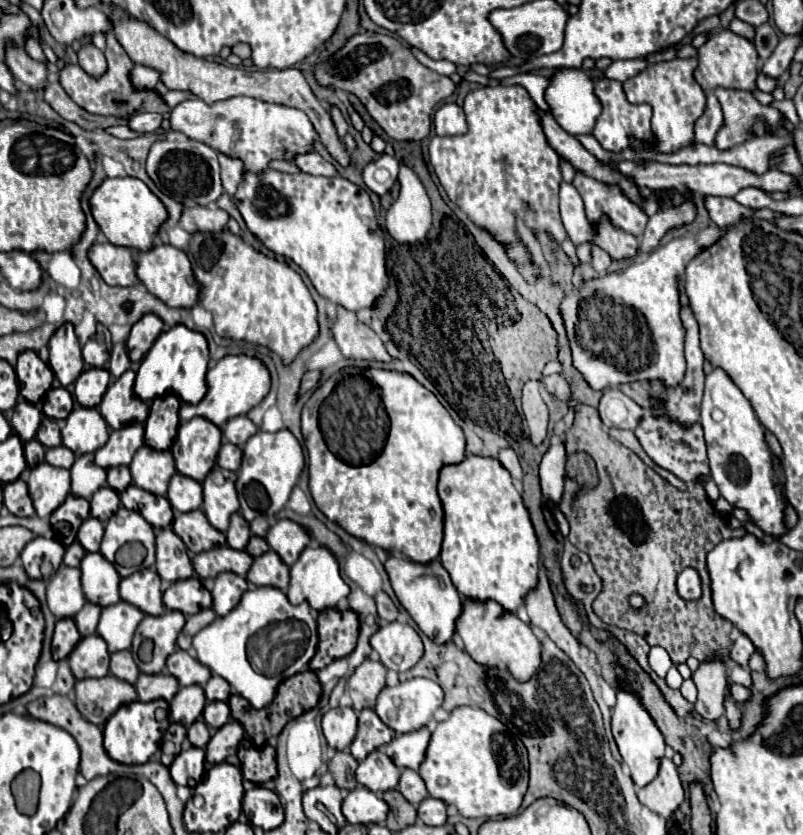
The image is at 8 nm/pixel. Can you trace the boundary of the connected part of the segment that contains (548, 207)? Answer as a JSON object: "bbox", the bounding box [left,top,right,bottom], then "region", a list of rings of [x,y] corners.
{"bbox":[429,86,567,284],"region":[[[485,86],[467,94],[463,104],[469,132],[463,136],[433,136],[429,142],[429,162],[445,188],[451,202],[455,202],[471,222],[491,234],[493,240],[505,246],[507,258],[515,262],[519,274],[527,284],[535,284],[541,278],[541,268],[531,260],[531,250],[525,246],[517,232],[517,218],[525,222],[531,232],[543,232],[555,242],[567,238],[567,232],[559,218],[559,184],[561,168],[557,152],[547,144],[545,134],[535,114],[535,102],[521,86]]]}

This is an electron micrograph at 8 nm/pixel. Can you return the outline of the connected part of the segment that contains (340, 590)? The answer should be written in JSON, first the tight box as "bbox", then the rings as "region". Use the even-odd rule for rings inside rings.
{"bbox":[287,546,349,612],"region":[[[307,546],[301,552],[299,560],[291,566],[291,584],[289,584],[289,590],[287,590],[289,602],[291,604],[309,602],[309,606],[313,610],[321,612],[323,608],[335,608],[337,602],[345,596],[349,596],[349,586],[341,578],[339,562],[337,562],[335,554],[325,546],[317,546],[317,548]]]}

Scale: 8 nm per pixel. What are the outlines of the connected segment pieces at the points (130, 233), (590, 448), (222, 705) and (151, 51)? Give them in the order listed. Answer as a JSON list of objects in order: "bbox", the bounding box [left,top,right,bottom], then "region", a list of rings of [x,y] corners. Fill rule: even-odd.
[{"bbox":[89,176,167,250],"region":[[[125,176],[125,178],[105,178],[89,198],[91,214],[105,234],[105,238],[115,246],[135,248],[135,250],[149,250],[153,248],[153,238],[157,228],[167,218],[167,210],[161,200],[147,188],[145,182]]]},{"bbox":[559,404,745,664],"region":[[[587,404],[575,406],[575,422],[569,428],[569,432],[565,434],[563,442],[565,442],[567,452],[579,452],[579,450],[589,452],[591,458],[595,460],[597,472],[599,472],[599,484],[595,488],[583,488],[583,486],[579,488],[579,484],[565,478],[565,492],[563,492],[563,500],[559,506],[571,526],[571,534],[569,534],[571,544],[575,548],[587,552],[597,576],[603,582],[603,590],[593,600],[593,612],[605,624],[637,632],[639,636],[643,636],[647,640],[649,646],[663,646],[669,652],[673,662],[685,662],[689,656],[695,656],[699,662],[711,662],[715,658],[721,658],[725,664],[729,664],[729,646],[731,646],[729,636],[731,636],[733,624],[729,620],[721,618],[719,614],[715,614],[715,610],[713,610],[711,590],[707,586],[705,556],[707,556],[707,548],[713,548],[721,540],[727,540],[727,538],[741,538],[741,536],[745,536],[745,530],[729,528],[729,524],[725,522],[725,516],[713,506],[713,502],[709,502],[705,488],[701,484],[695,484],[693,492],[691,490],[679,492],[667,480],[663,480],[659,474],[655,474],[647,464],[641,462],[641,458],[635,452],[631,452],[623,444],[615,442],[603,430],[599,412]],[[637,504],[649,526],[649,538],[643,544],[633,542],[633,540],[641,538],[641,516],[637,516]],[[617,524],[621,524],[621,528],[629,528],[629,536],[633,536],[633,540],[623,538],[623,530]],[[683,568],[697,570],[697,574],[701,578],[701,588],[703,588],[703,594],[699,600],[687,602],[687,600],[679,598],[679,594],[675,590],[675,578],[681,574]],[[631,594],[643,596],[645,604],[639,610],[631,608],[631,604],[629,604]]]},{"bbox":[203,702,231,728],"region":[[[209,702],[203,710],[203,720],[211,726],[211,728],[221,728],[223,724],[227,724],[231,720],[231,712],[229,712],[229,704],[227,702]]]},{"bbox":[109,6,349,166],"region":[[[115,6],[109,8],[109,16],[111,16],[111,22],[113,22],[113,32],[115,32],[117,40],[121,42],[121,46],[125,48],[125,52],[129,54],[129,58],[135,64],[143,64],[143,66],[151,66],[151,68],[159,70],[161,72],[161,82],[169,90],[189,90],[195,96],[199,96],[201,100],[205,100],[207,104],[213,104],[215,100],[223,100],[223,98],[233,98],[233,96],[251,96],[251,98],[259,98],[263,102],[277,102],[277,104],[283,104],[283,106],[299,108],[309,116],[315,130],[319,132],[321,142],[329,148],[331,156],[337,158],[337,162],[343,164],[343,166],[349,164],[349,152],[347,152],[345,144],[339,140],[329,112],[315,98],[307,80],[303,78],[303,74],[297,68],[263,70],[263,72],[255,70],[255,72],[245,74],[243,68],[233,68],[233,66],[225,66],[225,64],[209,62],[205,58],[197,58],[193,54],[181,52],[177,46],[173,46],[171,40],[161,36],[155,28],[151,28],[145,22],[133,20],[131,16],[127,16],[123,10],[119,10]]]}]

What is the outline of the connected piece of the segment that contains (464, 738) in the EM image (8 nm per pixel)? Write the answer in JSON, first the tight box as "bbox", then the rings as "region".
{"bbox":[419,703,529,818],"region":[[[442,703],[426,727],[431,732],[431,742],[419,774],[425,780],[429,796],[453,804],[465,818],[517,814],[529,782],[527,750],[501,720],[473,706],[459,706],[447,712]]]}

